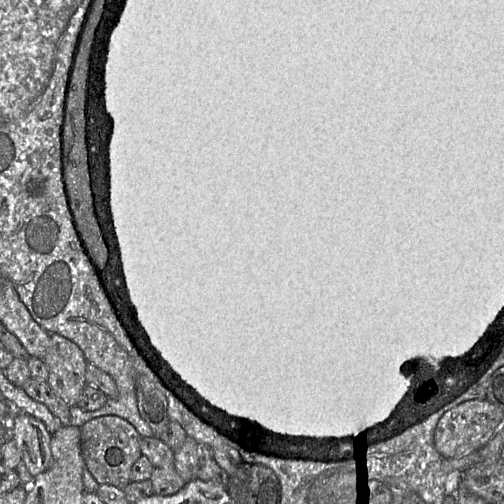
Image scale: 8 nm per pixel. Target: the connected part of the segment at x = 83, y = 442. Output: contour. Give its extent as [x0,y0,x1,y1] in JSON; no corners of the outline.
[80,415,142,490]

